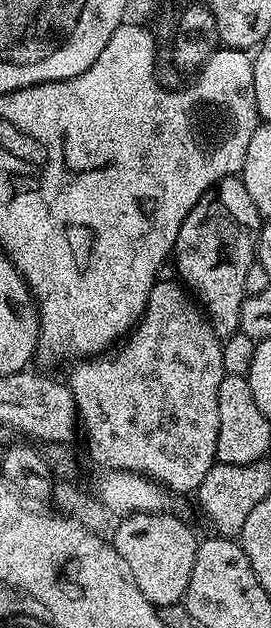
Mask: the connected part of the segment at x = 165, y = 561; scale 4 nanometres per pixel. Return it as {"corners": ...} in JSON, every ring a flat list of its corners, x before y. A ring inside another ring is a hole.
{"corners":[[137,512,120,519,119,529,113,535,117,554,125,558,125,566,133,574,141,594,156,609,164,610,170,604,184,599,189,586,189,574,193,574,193,558,197,558,200,537,183,520,161,512]]}

